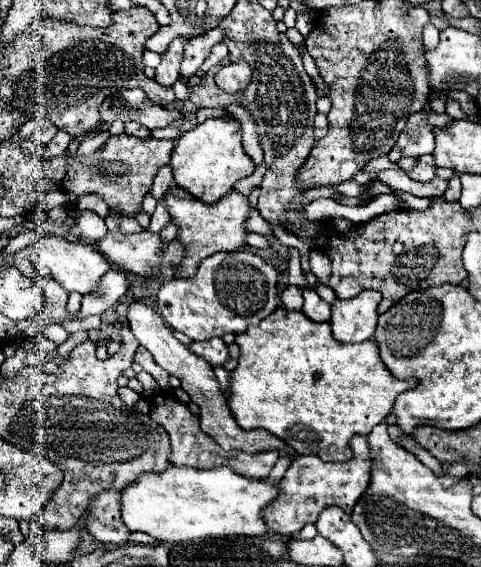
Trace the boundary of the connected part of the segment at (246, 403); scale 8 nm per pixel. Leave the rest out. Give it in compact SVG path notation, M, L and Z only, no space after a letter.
M277 308L261 324L237 334L235 342L239 346L239 360L231 372L227 402L237 424L243 430L263 428L281 438L297 454L315 454L325 462L347 462L351 458L349 438L353 434L367 436L391 412L395 398L417 386L417 380L395 380L387 372L373 340L341 344L333 338L329 322L315 324L303 312Z

